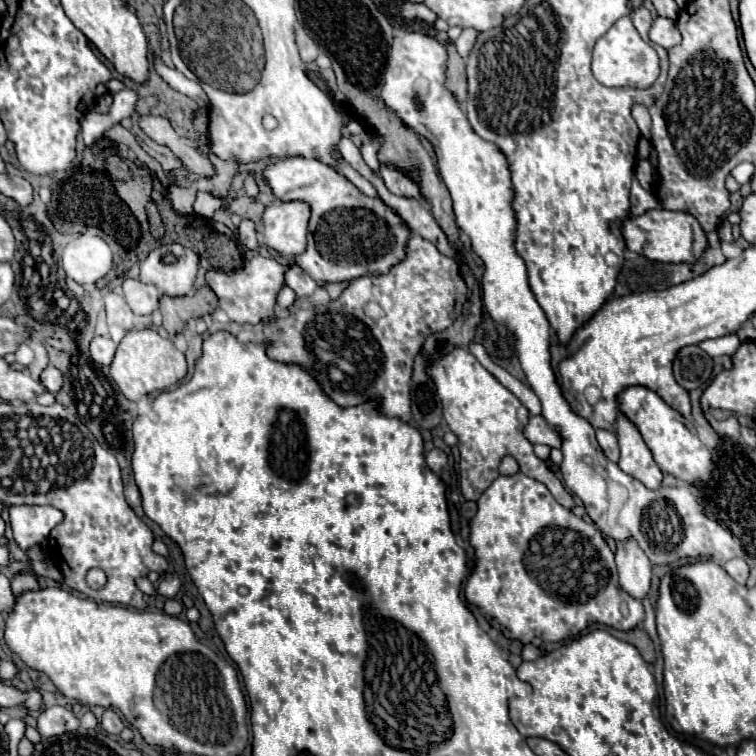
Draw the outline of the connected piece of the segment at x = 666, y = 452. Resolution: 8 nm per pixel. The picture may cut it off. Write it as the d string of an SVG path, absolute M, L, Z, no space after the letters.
M627 387L625 391L619 393L617 403L619 411L639 429L643 441L651 449L653 459L663 473L671 473L687 483L711 477L713 463L709 449L699 441L696 431L687 429L683 415L679 415L673 407L669 407L657 393L653 393L647 387Z

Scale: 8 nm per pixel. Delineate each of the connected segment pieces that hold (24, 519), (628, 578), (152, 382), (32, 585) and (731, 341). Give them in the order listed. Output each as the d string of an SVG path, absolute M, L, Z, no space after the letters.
M13 505L9 507L9 517L13 537L23 549L41 543L63 521L63 513L51 505Z
M633 537L615 541L615 563L619 569L619 585L635 599L647 597L651 585L651 561Z
M153 329L127 333L119 343L115 351L115 359L111 363L113 381L117 383L121 393L131 401L139 401L143 395L149 395L153 391L163 391L175 385L177 381L181 381L185 375L187 375L185 355L169 339L163 339Z
M17 573L17 575L13 577L11 587L13 587L13 595L15 595L15 597L19 597L19 595L25 593L25 591L35 591L35 589L39 589L39 587L37 587L37 579L35 579L33 575L21 575L21 573Z
M735 333L725 335L725 337L717 337L717 339L707 339L707 341L699 343L699 347L703 351L707 351L707 355L711 355L711 357L723 357L723 355L733 357L733 353L739 349L739 345L741 345L741 341Z

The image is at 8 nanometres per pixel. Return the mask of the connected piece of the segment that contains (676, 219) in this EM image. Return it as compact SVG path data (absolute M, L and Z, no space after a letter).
M651 209L651 211L665 211L663 221L659 221L657 225L645 225L643 223L643 215L641 217L629 217L625 221L625 225L621 227L627 249L635 251L643 257L649 257L651 261L661 261L661 263L683 263L683 261L697 261L701 257L701 253L705 251L707 239L705 233L699 229L699 223L695 217L691 217L689 213L679 213L679 211L667 211L667 209Z

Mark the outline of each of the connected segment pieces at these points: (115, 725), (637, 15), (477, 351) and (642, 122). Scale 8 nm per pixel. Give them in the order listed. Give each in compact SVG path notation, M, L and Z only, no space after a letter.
M105 709L103 717L101 717L101 727L107 731L107 733L113 733L113 735L119 735L121 729L125 727L121 717L113 711L113 709Z
M641 7L641 9L635 9L635 13L633 13L633 25L637 27L639 35L641 35L645 41L649 41L647 33L649 33L651 21L653 21L653 19L651 19L651 13L649 13L645 7Z
M471 343L471 345L469 345L469 351L477 357L477 361L481 361L481 365L483 365L489 373L493 373L493 375L497 377L497 381L499 381L501 385L505 385L511 393L517 395L517 399L529 409L531 415L541 415L541 401L539 401L539 397L537 397L527 385L523 385L523 383L517 381L511 373L507 373L503 367L499 367L499 365L487 355L487 351L483 349L483 345Z
M633 103L633 107L631 107L631 115L633 115L635 123L639 125L641 133L647 137L647 135L649 135L649 129L651 129L651 119L649 119L647 107L641 105L641 103Z

